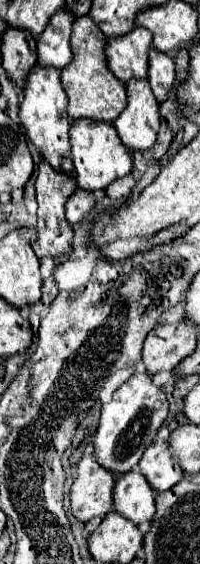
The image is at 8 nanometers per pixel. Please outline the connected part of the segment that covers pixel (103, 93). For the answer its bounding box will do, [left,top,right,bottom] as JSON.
[61,16,127,122]

